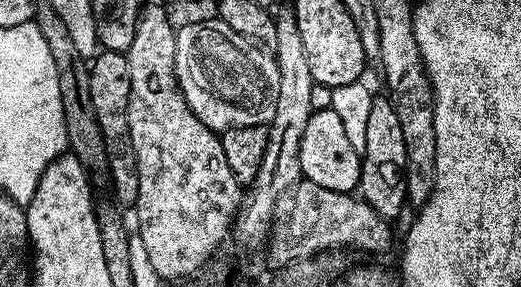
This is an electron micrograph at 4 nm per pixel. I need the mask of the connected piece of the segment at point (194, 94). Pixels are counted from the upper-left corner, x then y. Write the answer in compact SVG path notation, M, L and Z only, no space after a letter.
M212 20L189 21L177 29L175 71L187 107L214 131L268 125L275 115L281 78L274 54L231 31L227 23Z

